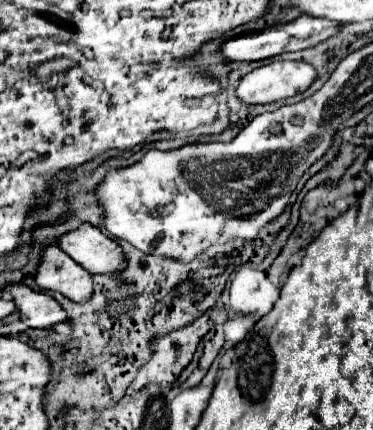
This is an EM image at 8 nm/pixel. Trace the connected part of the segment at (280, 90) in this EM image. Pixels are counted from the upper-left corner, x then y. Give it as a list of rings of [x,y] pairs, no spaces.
[[[270,62],[240,78],[236,96],[244,104],[266,104],[304,92],[316,78],[316,70],[304,62]]]

